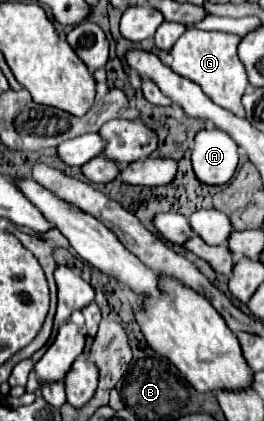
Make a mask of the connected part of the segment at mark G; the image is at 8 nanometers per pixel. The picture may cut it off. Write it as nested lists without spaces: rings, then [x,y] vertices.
[[[188,28],[180,40],[176,40],[176,44],[170,48],[170,56],[172,56],[172,64],[170,68],[200,84],[202,90],[222,108],[230,110],[236,116],[244,116],[244,108],[240,104],[240,98],[248,86],[248,78],[246,78],[246,70],[242,66],[242,62],[236,56],[236,46],[238,46],[240,38],[234,34],[226,34],[226,32],[206,32],[206,30],[196,30],[196,28]]]

